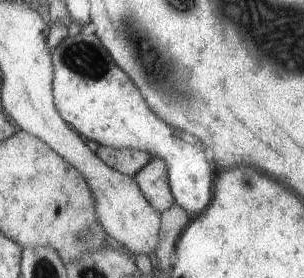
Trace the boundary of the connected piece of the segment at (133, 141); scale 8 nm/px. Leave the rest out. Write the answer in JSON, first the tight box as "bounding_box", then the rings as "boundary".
{"bounding_box":[51,34,216,216],"boundary":[[[95,34],[66,36],[51,54],[53,102],[60,118],[86,141],[94,140],[115,149],[144,151],[150,158],[160,157],[167,166],[166,178],[173,202],[191,216],[200,214],[210,200],[212,174],[216,171],[208,164],[203,149],[198,150],[172,136],[172,128],[150,112],[140,92],[116,68]]]}

